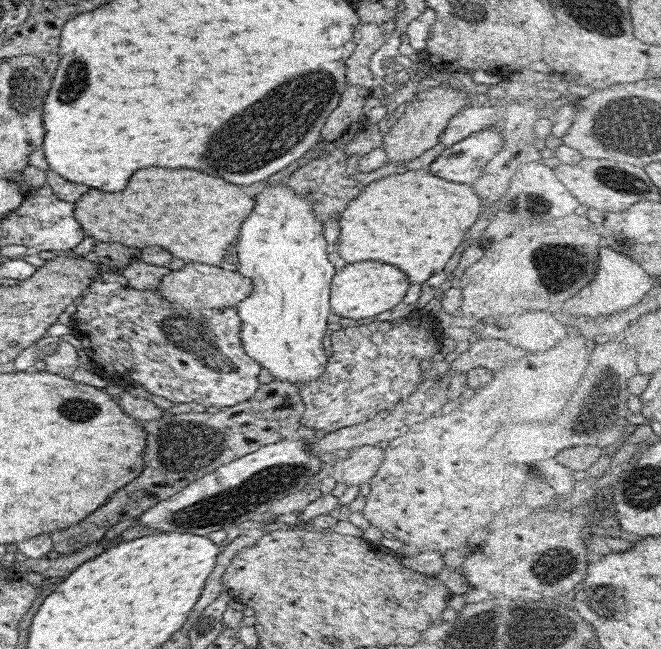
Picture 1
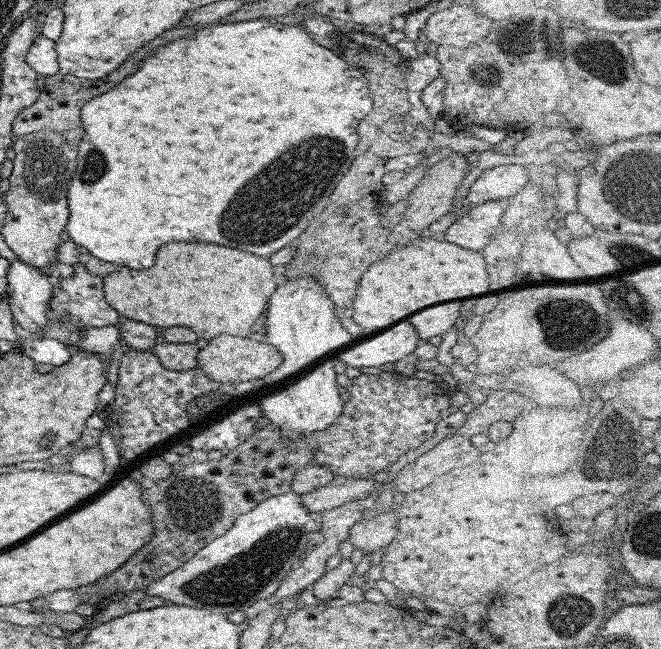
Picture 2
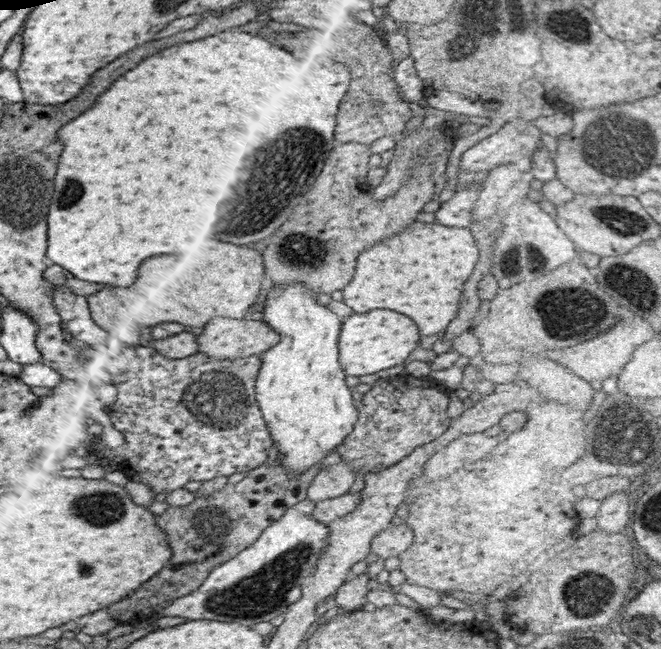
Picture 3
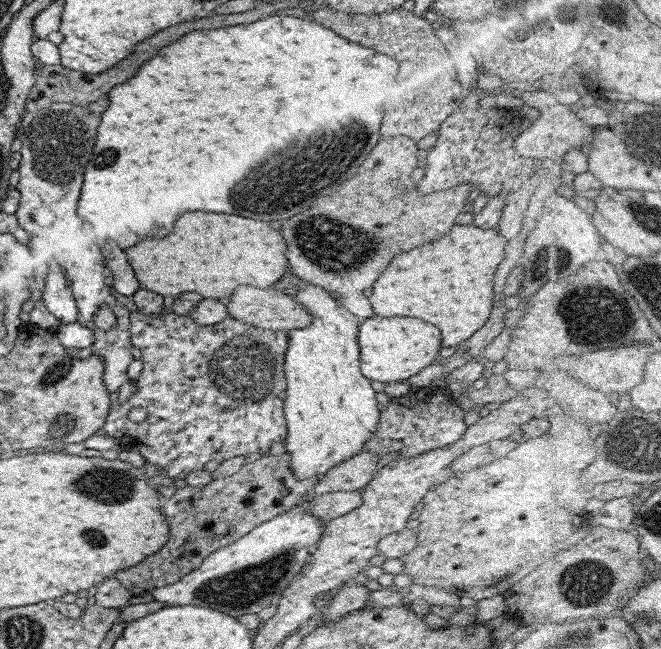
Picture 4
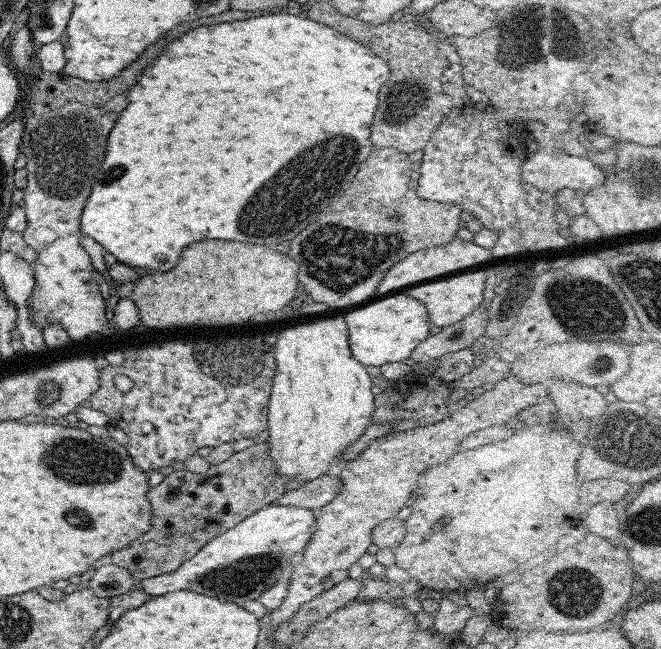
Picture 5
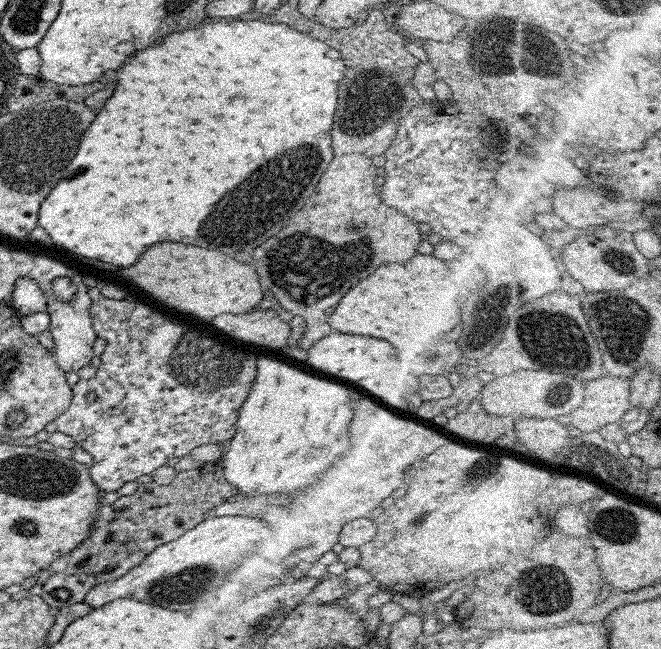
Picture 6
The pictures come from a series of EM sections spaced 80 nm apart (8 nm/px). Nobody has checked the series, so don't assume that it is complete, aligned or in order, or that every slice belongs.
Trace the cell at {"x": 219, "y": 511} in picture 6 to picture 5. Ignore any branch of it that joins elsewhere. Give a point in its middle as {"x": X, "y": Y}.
{"x": 319, "y": 493}

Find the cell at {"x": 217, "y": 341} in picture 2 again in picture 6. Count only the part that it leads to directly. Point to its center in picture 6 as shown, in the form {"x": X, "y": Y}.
{"x": 256, "y": 334}

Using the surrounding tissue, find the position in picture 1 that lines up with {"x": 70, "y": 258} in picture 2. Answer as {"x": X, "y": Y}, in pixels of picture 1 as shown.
{"x": 45, "y": 181}

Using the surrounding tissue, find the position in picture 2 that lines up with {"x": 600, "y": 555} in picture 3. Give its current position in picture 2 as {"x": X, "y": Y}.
{"x": 580, "y": 575}

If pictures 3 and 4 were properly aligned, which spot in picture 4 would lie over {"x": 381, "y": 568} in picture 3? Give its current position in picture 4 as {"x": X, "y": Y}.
{"x": 386, "y": 565}

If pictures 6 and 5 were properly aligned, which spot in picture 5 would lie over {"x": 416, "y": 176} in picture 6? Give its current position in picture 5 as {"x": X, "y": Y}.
{"x": 456, "y": 170}

